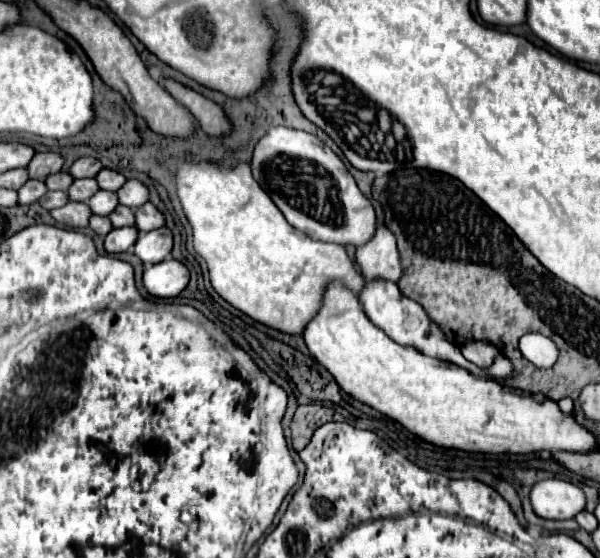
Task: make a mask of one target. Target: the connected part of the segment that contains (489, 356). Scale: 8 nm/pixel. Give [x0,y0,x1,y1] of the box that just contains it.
[462,340,500,366]

